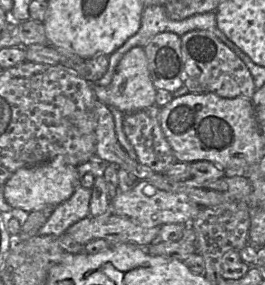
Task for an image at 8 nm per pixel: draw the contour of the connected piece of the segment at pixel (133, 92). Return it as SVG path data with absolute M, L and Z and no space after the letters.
M134 47L126 52L117 65L110 84L106 87L92 84L92 89L99 101L124 114L134 113L156 104L157 89L152 83L144 48Z

